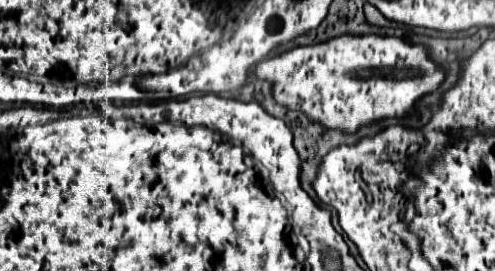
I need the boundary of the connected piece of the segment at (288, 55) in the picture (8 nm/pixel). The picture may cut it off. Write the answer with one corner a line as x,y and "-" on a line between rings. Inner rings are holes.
343,34
343,36
337,36
337,38
331,38
331,40
327,40
327,42
321,42
321,44
313,44
313,46
297,46
297,48
291,48
291,50
287,50
287,52
283,52
283,54
277,54
277,56
273,56
273,58
267,58
267,60
263,60
263,62
259,62
257,66
255,66
255,78
259,78
259,80
265,80
265,82
269,82
271,84
271,94
273,94
273,100
277,102
277,104
281,104
281,106
285,106
285,108
289,108
289,110
297,110
297,112
303,112
303,114
307,114
313,122
319,122
321,126
325,126
325,128
329,128
329,130
341,130
343,134
355,134
361,126
367,126
367,124
373,124
373,122
379,122
379,120
383,120
383,118
403,118
403,116
409,116
409,114
415,114
415,116
419,116
417,112
415,112
415,104
417,104
417,100
419,98
423,98
425,94
429,94
429,92
435,92
435,90
439,90
439,86
443,84
443,80
445,80
445,70
441,70
441,66
437,66
431,58
429,58
429,46
425,46
425,44
411,44
411,42
407,42
407,40
403,40
403,38
397,38
397,36
375,36
375,34
367,34
367,36
357,36
357,34

